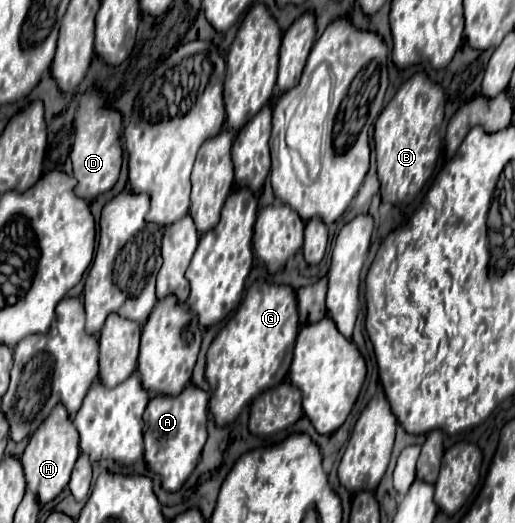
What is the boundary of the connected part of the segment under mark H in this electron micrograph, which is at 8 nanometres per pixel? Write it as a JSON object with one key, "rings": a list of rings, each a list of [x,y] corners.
{"rings":[[[59,403],[51,417],[47,417],[47,421],[43,421],[43,425],[31,435],[29,445],[21,457],[23,469],[25,469],[25,477],[27,477],[27,489],[31,489],[39,501],[39,505],[45,505],[49,501],[53,501],[69,483],[71,479],[71,471],[73,465],[79,457],[81,449],[79,449],[79,433],[73,427],[67,409]]]}

